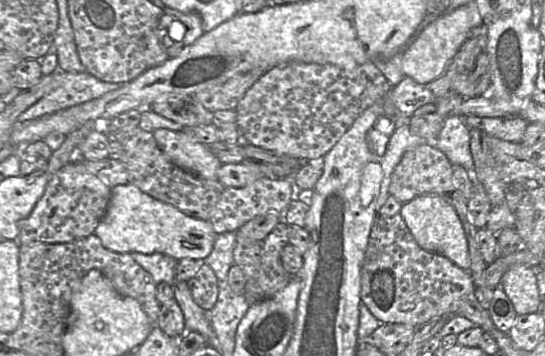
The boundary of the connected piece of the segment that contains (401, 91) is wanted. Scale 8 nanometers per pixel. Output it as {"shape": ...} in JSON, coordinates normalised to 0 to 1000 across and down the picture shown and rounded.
{"shape":[[[747,213],[712,261],[717,298],[747,329],[752,329],[771,298],[793,289],[800,278],[782,239],[769,236]]]}

